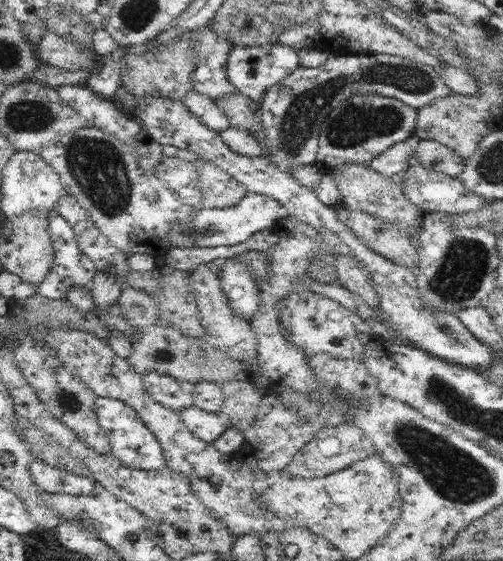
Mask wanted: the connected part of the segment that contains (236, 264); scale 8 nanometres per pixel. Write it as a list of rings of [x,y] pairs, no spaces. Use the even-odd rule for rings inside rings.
[[[239,257],[225,259],[218,275],[231,311],[249,321],[258,309],[259,288]]]

